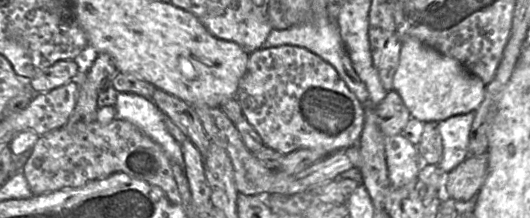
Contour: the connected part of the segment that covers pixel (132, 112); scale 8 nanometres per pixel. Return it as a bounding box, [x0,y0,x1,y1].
[114,92,185,170]

